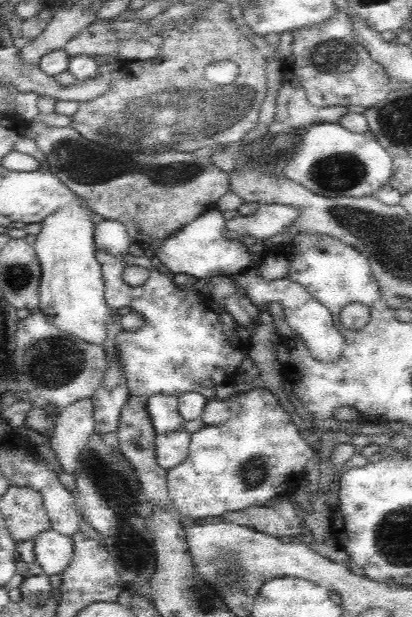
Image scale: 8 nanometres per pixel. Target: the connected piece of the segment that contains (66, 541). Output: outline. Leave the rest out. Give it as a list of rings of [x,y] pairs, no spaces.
[[[47,529],[34,539],[36,560],[47,575],[62,574],[74,552],[71,536]]]

